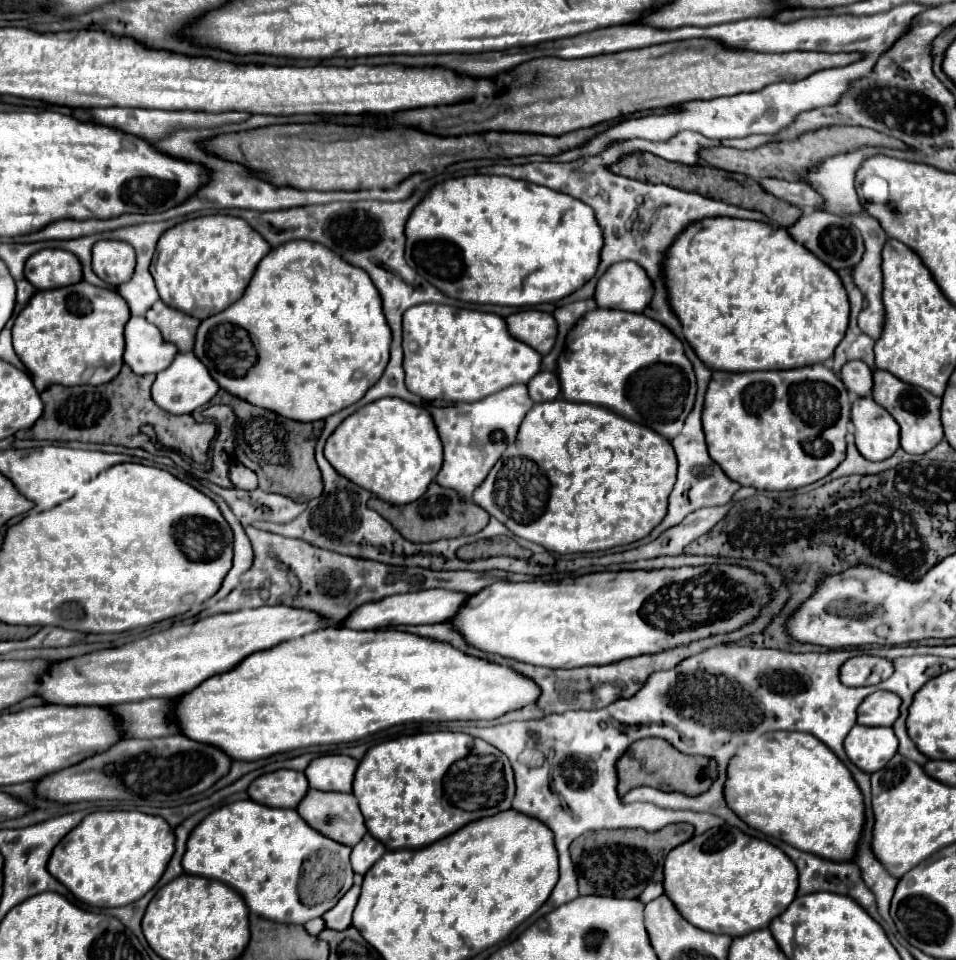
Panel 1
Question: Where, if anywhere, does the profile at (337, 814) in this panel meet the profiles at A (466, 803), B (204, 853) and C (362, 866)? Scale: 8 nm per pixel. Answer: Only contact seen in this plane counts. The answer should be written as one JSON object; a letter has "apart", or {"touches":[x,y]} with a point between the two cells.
{"A":{"touches":[360,811]},"B":{"touches":[316,829]},"C":{"touches":[360,839]}}

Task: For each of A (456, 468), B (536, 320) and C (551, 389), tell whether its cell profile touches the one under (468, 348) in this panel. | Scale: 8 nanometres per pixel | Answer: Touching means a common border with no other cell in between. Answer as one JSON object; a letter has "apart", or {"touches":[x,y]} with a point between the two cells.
{"A":{"touches":[474,401]},"B":{"touches":[520,340]},"C":{"touches":[533,376]}}

